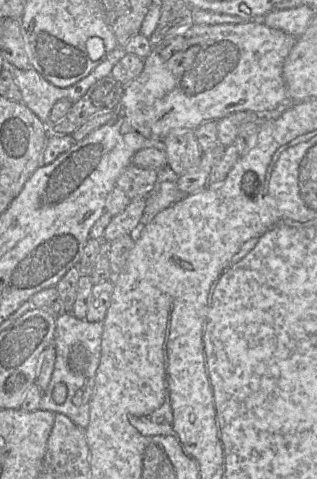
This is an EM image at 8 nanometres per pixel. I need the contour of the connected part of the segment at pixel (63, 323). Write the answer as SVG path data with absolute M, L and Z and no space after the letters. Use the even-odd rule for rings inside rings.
M65 313L56 318L56 329L53 347L56 350L56 361L51 381L44 391L40 410L66 415L76 425L85 429L90 421L89 402L95 385L95 377L101 358L103 322L89 322ZM58 384L67 386L67 398L61 404L53 398L54 388Z

